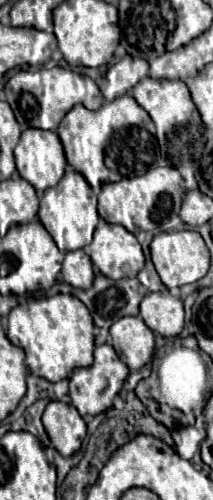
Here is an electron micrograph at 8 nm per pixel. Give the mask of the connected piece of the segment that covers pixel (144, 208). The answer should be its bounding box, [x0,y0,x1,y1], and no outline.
[97,167,187,251]

